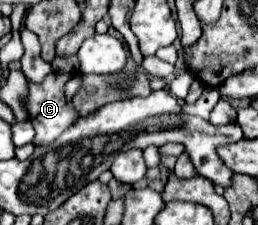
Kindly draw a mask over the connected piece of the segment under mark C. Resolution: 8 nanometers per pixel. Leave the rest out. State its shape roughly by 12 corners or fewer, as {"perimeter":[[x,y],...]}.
{"perimeter":[[52,73],[28,83],[22,99],[36,129],[50,145],[80,115],[72,97],[80,73]]}

